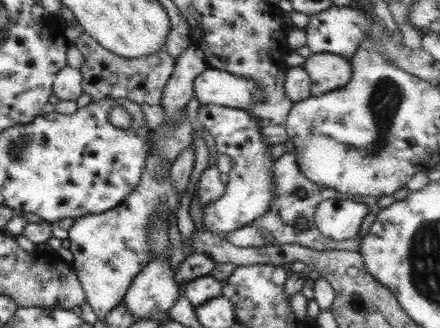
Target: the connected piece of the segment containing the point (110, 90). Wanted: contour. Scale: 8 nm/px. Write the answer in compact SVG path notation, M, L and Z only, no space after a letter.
M83 31L72 44L82 54L83 63L77 70L81 75L81 90L90 97L91 102L100 101L105 96L108 99L127 99L140 106L146 127L152 129L163 123L162 90L172 73L174 61L164 48L152 55L122 60Z

